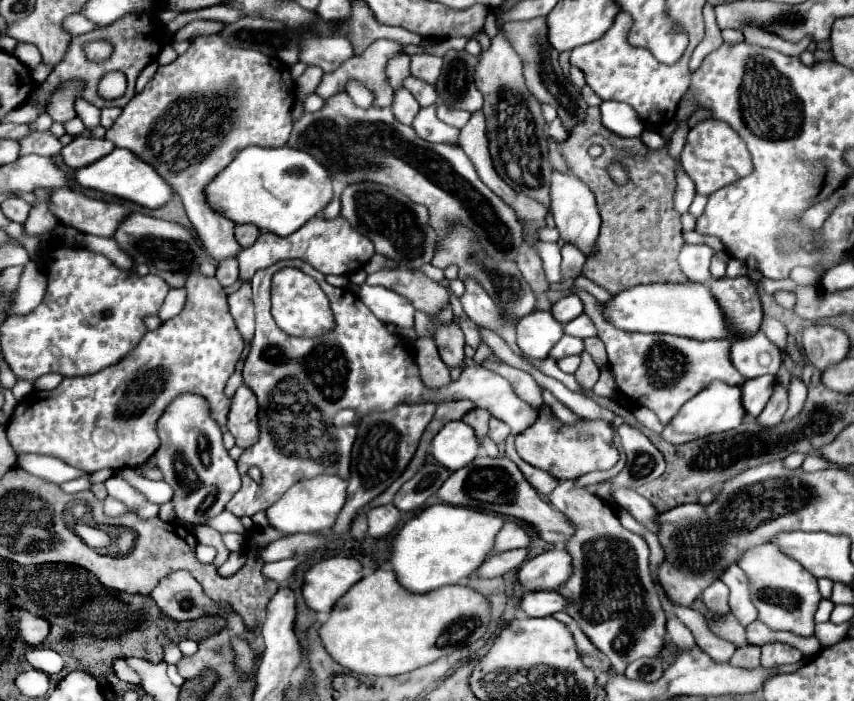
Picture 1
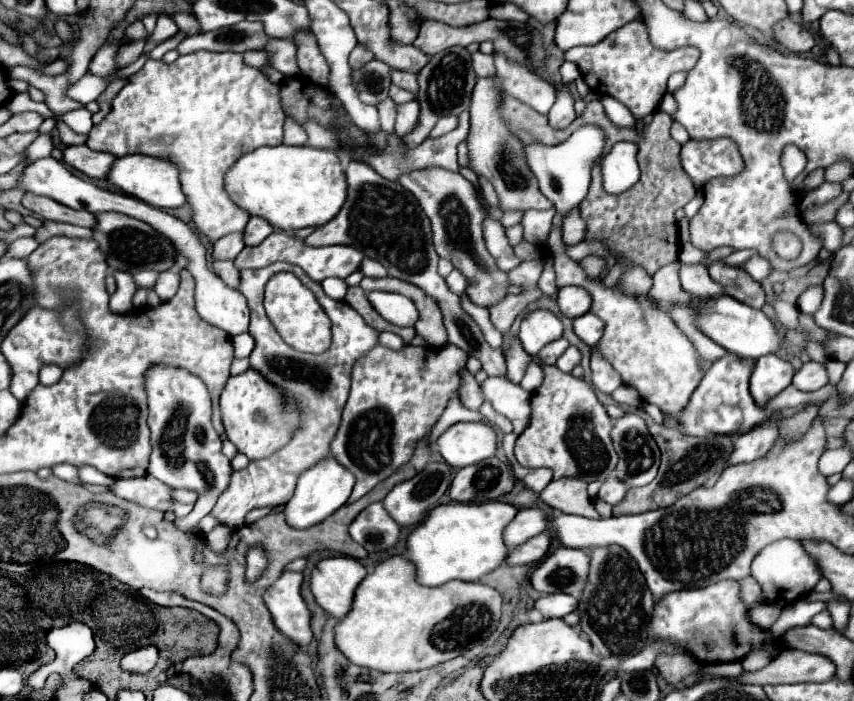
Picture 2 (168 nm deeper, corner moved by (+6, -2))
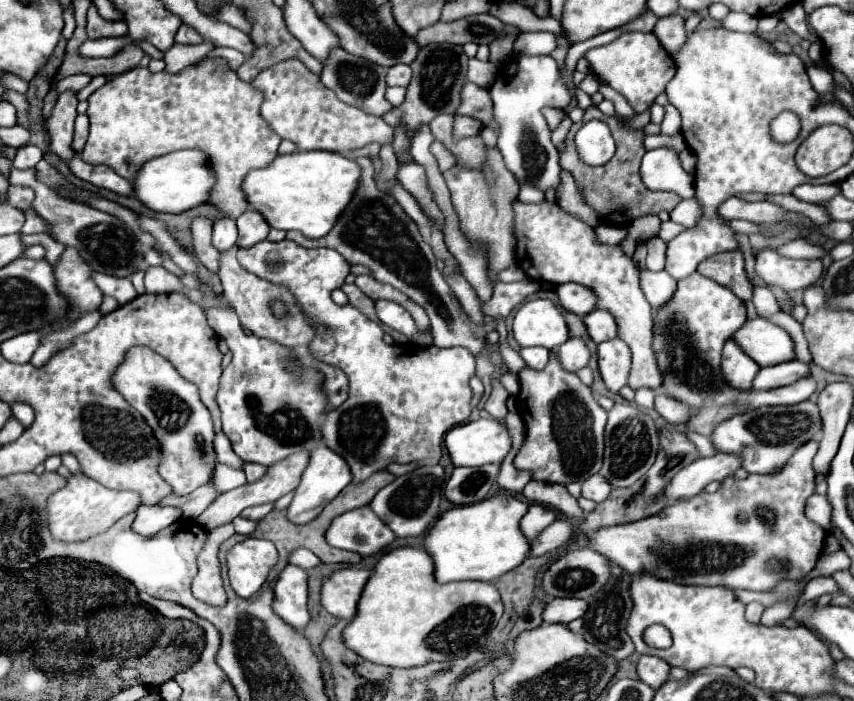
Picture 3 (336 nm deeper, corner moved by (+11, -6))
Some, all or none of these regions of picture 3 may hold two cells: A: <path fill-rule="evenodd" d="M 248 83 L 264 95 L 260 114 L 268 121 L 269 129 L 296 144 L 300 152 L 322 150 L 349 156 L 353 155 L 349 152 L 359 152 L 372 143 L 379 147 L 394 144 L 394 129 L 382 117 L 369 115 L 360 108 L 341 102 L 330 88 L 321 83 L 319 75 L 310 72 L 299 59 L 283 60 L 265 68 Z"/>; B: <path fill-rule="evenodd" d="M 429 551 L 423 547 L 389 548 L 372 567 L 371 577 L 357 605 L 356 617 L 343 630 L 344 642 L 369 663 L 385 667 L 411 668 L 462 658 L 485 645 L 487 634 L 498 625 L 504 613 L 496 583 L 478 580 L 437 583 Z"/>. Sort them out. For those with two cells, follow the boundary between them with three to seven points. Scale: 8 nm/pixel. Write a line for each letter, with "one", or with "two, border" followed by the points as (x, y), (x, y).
A: one
B: one

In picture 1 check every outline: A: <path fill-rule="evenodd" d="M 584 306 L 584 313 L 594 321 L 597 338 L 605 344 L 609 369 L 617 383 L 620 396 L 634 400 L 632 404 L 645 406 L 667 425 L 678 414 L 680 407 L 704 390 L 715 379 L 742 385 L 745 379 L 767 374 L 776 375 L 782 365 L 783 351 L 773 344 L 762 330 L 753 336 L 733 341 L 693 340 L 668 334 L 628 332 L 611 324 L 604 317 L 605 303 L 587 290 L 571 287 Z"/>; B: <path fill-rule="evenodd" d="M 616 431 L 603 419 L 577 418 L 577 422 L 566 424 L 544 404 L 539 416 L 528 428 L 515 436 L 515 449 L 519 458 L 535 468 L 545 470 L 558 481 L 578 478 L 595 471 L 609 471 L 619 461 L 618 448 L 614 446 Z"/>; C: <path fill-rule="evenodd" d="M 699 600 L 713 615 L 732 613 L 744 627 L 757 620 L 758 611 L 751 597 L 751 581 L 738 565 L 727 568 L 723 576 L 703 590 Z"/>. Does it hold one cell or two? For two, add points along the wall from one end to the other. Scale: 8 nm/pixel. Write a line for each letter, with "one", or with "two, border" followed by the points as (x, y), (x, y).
A: two, border (731, 341), (728, 346), (728, 359), (744, 379)
B: one
C: two, border (719, 578), (728, 588), (728, 604), (731, 612)

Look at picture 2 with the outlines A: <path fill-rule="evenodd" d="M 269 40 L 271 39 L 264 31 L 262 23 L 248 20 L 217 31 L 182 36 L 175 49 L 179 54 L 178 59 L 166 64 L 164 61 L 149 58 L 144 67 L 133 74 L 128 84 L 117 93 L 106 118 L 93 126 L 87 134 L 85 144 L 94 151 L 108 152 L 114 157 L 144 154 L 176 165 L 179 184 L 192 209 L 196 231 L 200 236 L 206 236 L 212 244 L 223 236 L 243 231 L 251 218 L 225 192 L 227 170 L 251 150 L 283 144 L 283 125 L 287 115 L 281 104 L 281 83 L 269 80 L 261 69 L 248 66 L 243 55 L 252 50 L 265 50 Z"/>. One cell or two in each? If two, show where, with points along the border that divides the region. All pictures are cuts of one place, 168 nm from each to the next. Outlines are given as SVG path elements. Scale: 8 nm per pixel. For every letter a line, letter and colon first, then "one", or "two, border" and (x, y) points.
A: two, border (242, 53), (199, 49), (179, 55)

